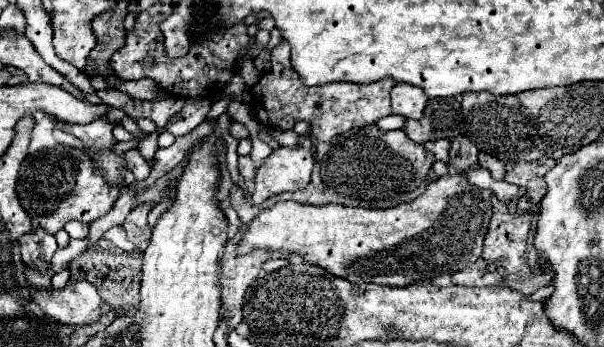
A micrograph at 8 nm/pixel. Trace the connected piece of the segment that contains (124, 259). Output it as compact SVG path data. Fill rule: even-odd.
M102 238L96 242L96 246L92 246L90 252L86 252L78 260L70 262L68 270L70 270L70 282L88 280L94 286L98 286L100 294L116 310L116 314L134 314L136 312L136 308L140 304L138 286L140 286L140 278L142 278L142 252L140 250L126 252Z

